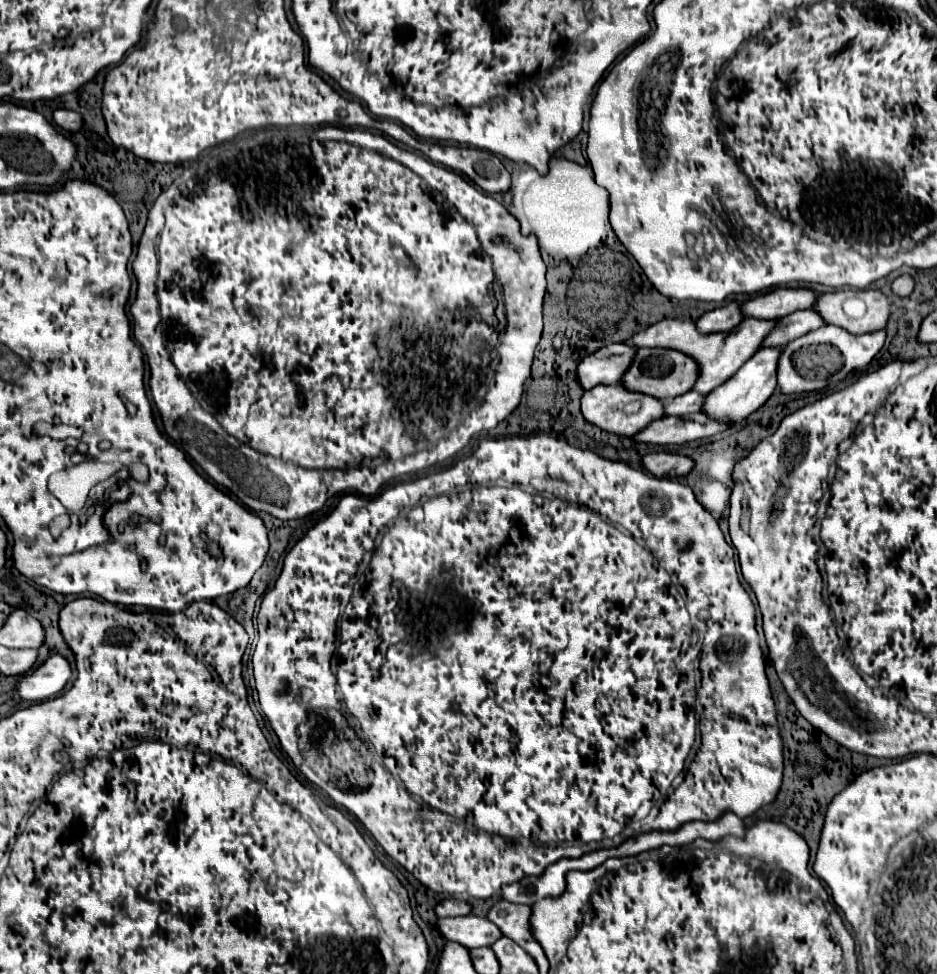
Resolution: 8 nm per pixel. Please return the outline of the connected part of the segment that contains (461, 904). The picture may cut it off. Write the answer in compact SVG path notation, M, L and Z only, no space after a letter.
M446 899L442 903L438 903L434 907L434 913L438 917L458 917L458 915L468 915L470 913L470 905L466 901L458 901L458 899Z

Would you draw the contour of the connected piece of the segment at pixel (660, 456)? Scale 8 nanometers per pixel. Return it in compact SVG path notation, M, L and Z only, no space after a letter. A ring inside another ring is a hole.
M650 453L642 457L642 467L652 473L654 477L666 477L666 479L674 479L674 477L684 477L690 473L690 469L694 467L694 461L684 457L684 455L676 455L676 453Z

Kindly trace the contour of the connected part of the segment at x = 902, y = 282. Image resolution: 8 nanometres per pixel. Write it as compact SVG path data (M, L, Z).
M900 275L898 279L894 279L892 283L892 293L896 297L908 297L914 291L914 281L910 275Z

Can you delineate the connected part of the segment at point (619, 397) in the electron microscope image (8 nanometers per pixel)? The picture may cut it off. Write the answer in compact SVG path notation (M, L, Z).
M620 383L598 385L586 391L580 399L580 411L588 423L600 427L602 431L608 431L614 435L626 435L626 437L636 435L640 429L644 429L644 425L648 425L654 419L660 419L664 415L660 413L660 405L662 403L656 401L654 397L646 397L642 393L628 393Z

